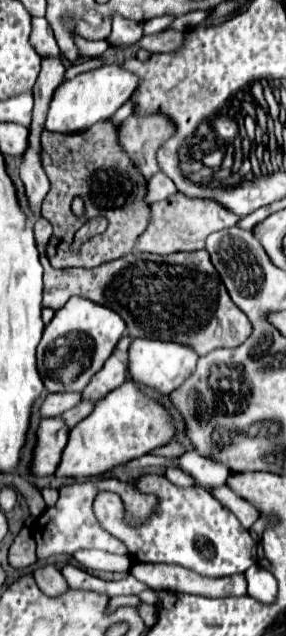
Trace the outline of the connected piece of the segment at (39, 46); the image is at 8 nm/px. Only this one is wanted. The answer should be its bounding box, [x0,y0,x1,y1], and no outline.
[31,17,59,55]

